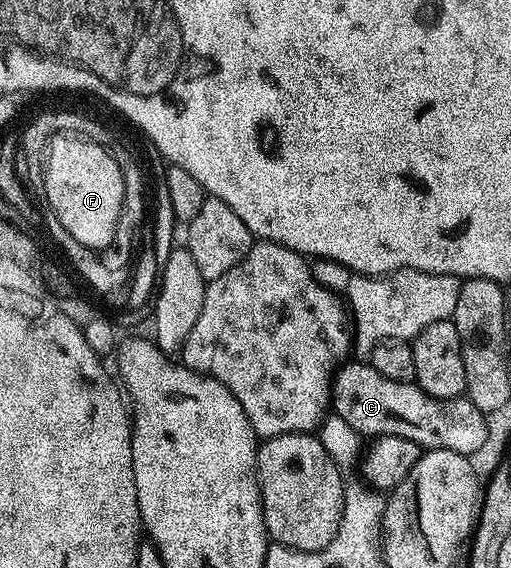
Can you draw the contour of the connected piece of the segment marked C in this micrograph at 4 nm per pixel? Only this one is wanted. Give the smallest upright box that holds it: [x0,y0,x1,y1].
[332,360,488,455]

